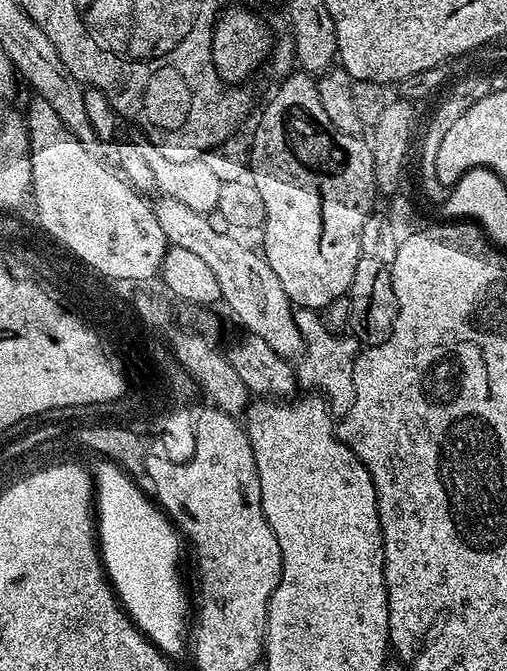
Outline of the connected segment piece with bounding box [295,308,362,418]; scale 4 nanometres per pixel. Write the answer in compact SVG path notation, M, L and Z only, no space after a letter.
M296 308L296 325L298 332L302 334L302 342L304 343L304 351L302 353L302 361L304 365L299 365L298 372L308 384L320 388L319 393L323 399L328 401L328 411L333 417L342 418L350 410L350 406L354 406L354 362L358 353L361 351L362 345L359 340L348 334L337 334L328 329L328 323L325 322L323 315L314 308Z

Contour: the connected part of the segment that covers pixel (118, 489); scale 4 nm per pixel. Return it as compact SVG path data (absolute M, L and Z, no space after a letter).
M109 460L94 468L96 528L101 560L124 610L140 631L165 655L180 653L190 628L188 596L180 578L181 537L169 517Z

